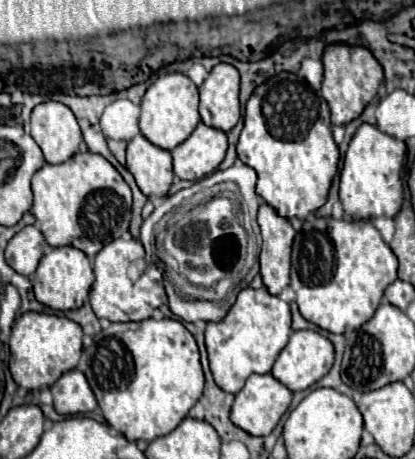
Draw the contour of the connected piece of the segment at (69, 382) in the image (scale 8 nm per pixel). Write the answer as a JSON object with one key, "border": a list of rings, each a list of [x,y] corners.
{"border":[[[74,368],[62,374],[52,386],[54,408],[60,414],[88,414],[96,408],[94,392],[82,370]]]}

